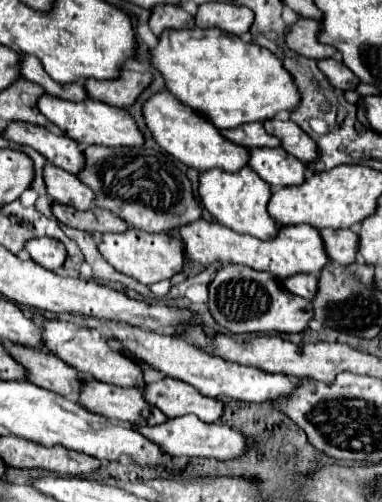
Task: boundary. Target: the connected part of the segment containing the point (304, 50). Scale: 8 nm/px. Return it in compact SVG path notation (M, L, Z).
M298 18L286 32L286 46L290 46L290 50L298 52L300 56L314 58L314 60L334 56L336 50L332 46L318 42L318 30L320 30L318 20Z

